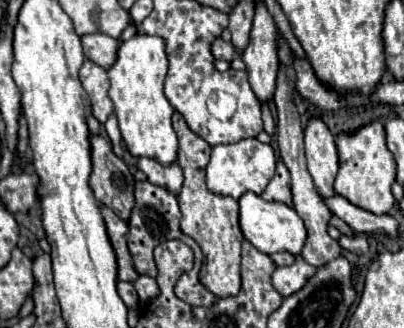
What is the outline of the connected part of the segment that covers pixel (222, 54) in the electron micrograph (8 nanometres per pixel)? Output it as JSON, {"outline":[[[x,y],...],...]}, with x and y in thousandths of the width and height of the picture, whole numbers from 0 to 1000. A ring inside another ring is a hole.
{"outline":[[[532,116],[532,122],[527,122],[522,159],[527,159],[527,171],[532,171],[537,183],[562,183],[562,189],[572,189],[572,183],[587,177],[587,159],[582,159],[582,146],[572,140],[572,128],[557,128],[557,122],[547,122],[547,116]]]}

